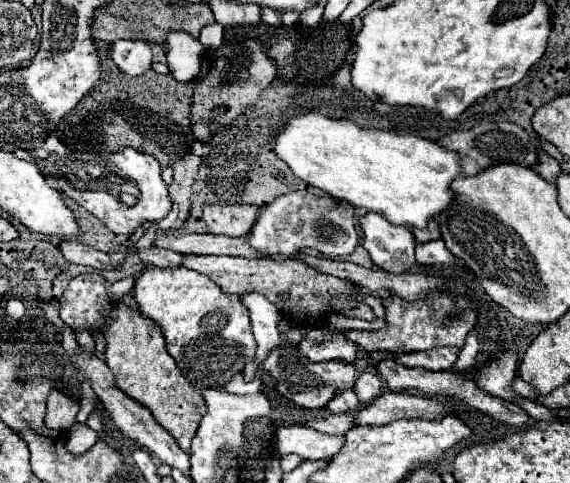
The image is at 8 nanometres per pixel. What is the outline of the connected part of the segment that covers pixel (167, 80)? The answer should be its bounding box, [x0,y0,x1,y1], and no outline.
[56,41,196,165]

